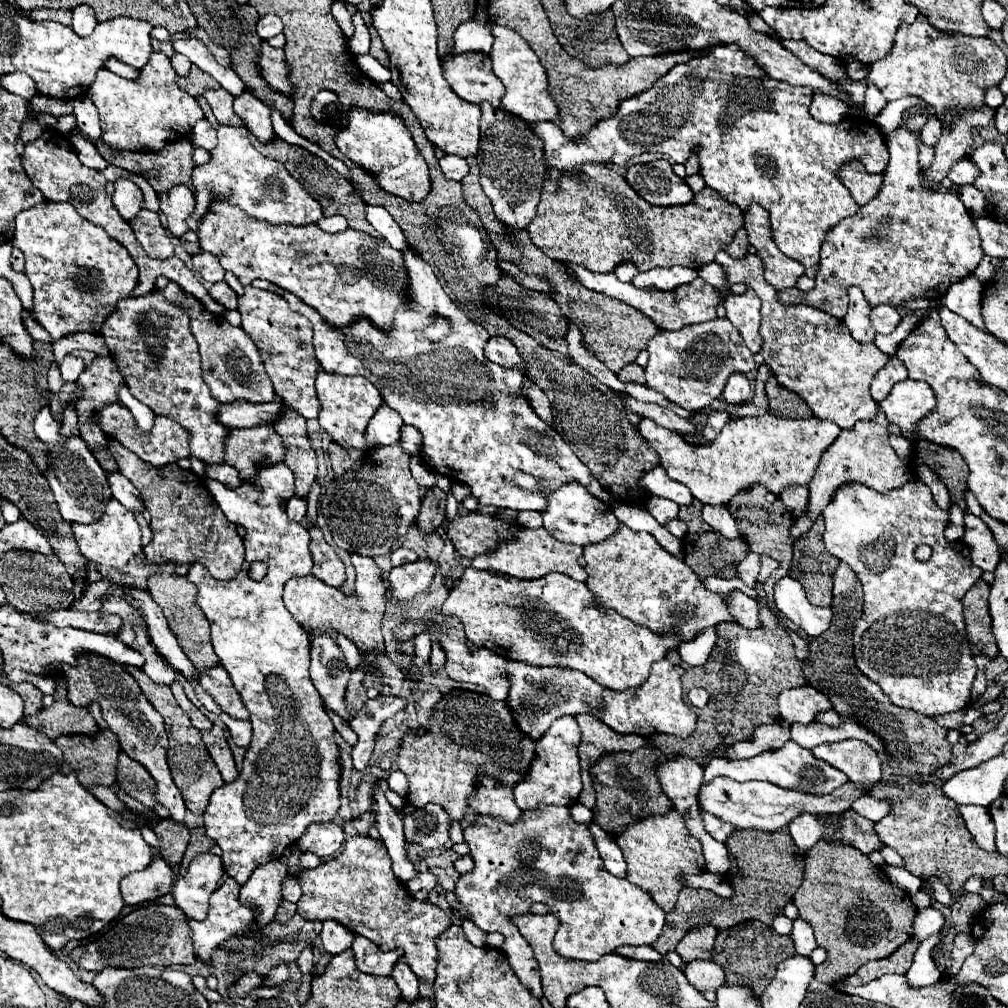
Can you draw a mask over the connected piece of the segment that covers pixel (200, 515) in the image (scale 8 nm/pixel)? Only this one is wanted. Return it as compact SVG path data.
M108 440L108 450L114 454L118 470L140 490L144 506L150 512L154 538L148 546L144 546L144 554L150 564L162 564L168 560L178 564L200 562L214 578L220 580L234 578L242 570L242 538L236 532L236 524L222 514L200 476L178 468L178 464L154 468L128 448L122 448L118 440Z

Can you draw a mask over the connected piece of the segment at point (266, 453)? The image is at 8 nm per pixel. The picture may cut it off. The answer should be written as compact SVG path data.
M272 426L232 430L226 440L226 464L238 468L246 482L252 482L258 468L282 462L284 446Z

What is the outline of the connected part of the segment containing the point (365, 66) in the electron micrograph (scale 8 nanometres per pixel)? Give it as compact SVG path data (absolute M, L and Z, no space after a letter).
M362 54L362 56L356 56L356 64L358 68L368 76L372 78L374 82L390 82L390 70L384 68L376 58L372 58L370 54Z

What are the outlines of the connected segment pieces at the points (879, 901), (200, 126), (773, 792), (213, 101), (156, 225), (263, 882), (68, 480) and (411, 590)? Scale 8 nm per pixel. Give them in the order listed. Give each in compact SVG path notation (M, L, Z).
M820 840L806 854L804 880L794 894L794 904L800 918L814 928L818 946L828 950L828 958L816 966L816 980L824 984L836 984L852 976L862 964L896 952L912 938L912 924L918 912L910 896L894 888L866 854L838 840Z
M203 118L199 120L192 129L195 145L204 148L207 151L216 146L216 130L210 126L210 122Z
M718 776L698 790L698 804L702 810L732 824L736 830L774 832L782 826L788 826L788 822L798 818L800 814L842 814L856 798L862 796L862 790L870 790L870 786L846 782L832 794L816 796L798 790L786 790L770 782L736 782L726 776Z
M218 88L218 90L206 90L204 92L204 98L208 100L216 120L224 126L242 126L244 122L234 114L232 110L232 100L234 96L230 92L226 92L224 88Z
M140 210L138 216L134 220L130 220L130 228L134 230L138 242L142 244L144 252L150 258L170 258L172 256L172 242L166 234L166 230L162 228L160 216L152 210Z
M274 860L270 864L264 864L262 868L256 868L250 880L240 890L240 902L242 904L256 904L262 908L262 914L258 916L260 926L274 920L276 908L282 900L280 884L288 876L288 868L282 860Z
M44 406L34 420L36 436L44 440L48 446L48 470L46 480L50 484L50 490L54 492L54 498L58 502L60 514L66 522L82 522L90 524L102 516L102 510L106 502L112 498L106 472L96 462L92 452L86 448L86 442L80 436L62 436L62 424L54 420L54 414L50 412L50 406Z
M430 558L392 568L386 602L412 602L416 596L430 588L434 580L434 570L436 564Z

